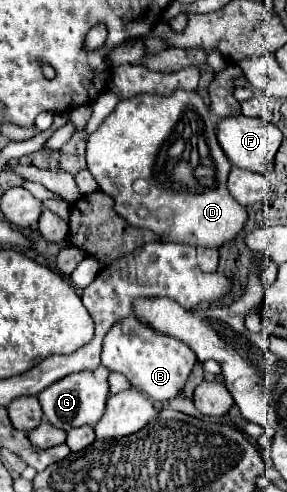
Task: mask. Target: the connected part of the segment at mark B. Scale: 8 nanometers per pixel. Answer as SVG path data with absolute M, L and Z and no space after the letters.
M124 319L124 323L112 327L104 339L102 365L110 371L122 373L140 393L146 393L156 401L174 399L184 387L194 363L194 351L180 339L156 335L148 327L140 327L134 319Z

